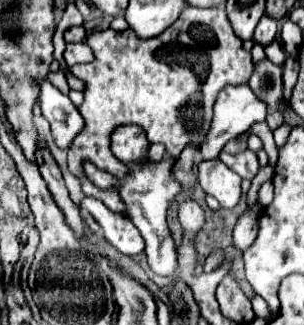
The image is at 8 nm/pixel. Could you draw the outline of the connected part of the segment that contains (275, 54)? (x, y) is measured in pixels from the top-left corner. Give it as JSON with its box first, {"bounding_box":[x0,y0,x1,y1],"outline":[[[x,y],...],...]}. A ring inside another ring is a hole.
{"bounding_box":[265,39,285,65],"outline":[[[277,39],[271,41],[271,43],[265,47],[265,55],[267,55],[267,59],[271,59],[271,61],[277,63],[277,65],[283,65],[283,61],[285,61],[283,49],[281,49],[281,45],[279,45]]]}

